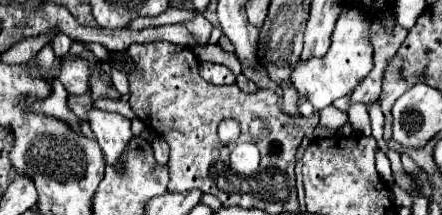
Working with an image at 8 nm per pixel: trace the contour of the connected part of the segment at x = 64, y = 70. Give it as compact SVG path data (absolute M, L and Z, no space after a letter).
M73 56L59 64L59 72L55 80L59 80L69 94L83 96L89 92L89 76L91 76L89 62L85 58Z

